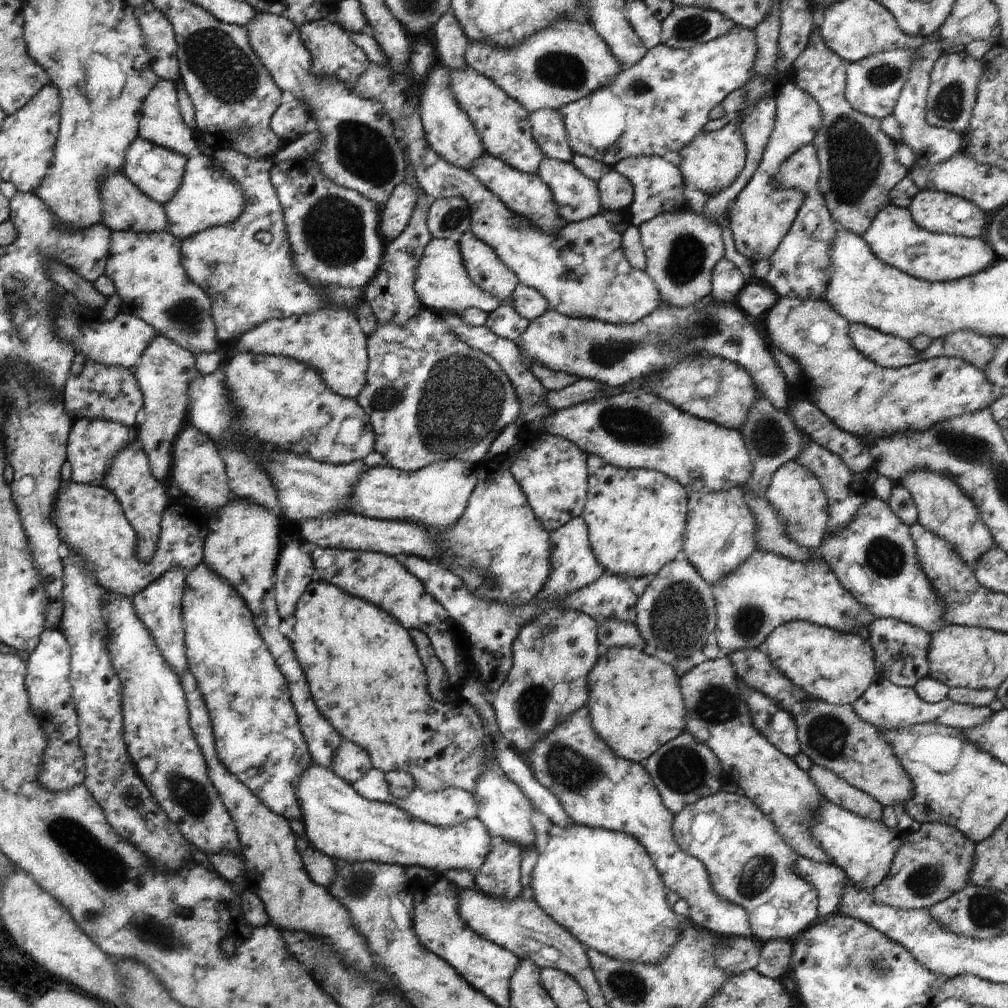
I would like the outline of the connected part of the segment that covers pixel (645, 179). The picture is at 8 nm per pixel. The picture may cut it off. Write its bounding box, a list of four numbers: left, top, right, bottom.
[612,157,685,227]

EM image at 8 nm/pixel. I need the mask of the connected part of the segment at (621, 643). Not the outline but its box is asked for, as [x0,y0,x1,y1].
[596,619,646,650]

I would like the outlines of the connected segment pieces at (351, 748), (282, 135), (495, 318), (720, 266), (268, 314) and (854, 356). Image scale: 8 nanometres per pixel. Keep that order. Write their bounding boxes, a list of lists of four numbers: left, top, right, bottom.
[[330,739,371,783],[270,99,307,144],[485,304,529,342],[710,258,745,304],[180,149,362,345],[762,297,995,437]]

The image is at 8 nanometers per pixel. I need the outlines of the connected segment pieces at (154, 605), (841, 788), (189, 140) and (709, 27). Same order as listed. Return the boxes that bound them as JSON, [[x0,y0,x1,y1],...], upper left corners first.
[[131,567,188,677],[806,764,882,821],[137,79,197,158],[660,7,735,49]]

